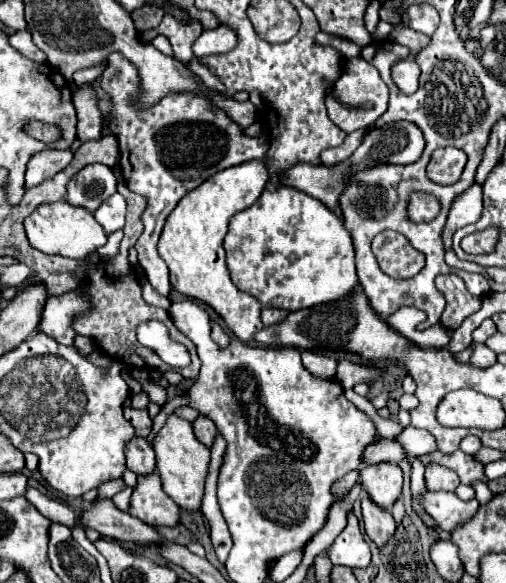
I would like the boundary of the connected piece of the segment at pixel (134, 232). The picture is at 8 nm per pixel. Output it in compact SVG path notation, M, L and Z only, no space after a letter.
M119 182L117 191L125 197L127 210L126 210L126 223L123 228L124 237L122 244L120 244L120 254L112 260L104 260L104 262L96 262L94 268L88 270L86 274L86 280L88 280L88 294L92 296L92 310L86 312L86 314L80 314L76 316L74 320L74 330L82 336L88 336L88 338L94 338L98 342L98 346L118 364L124 364L124 368L138 368L138 370L162 370L166 372L170 366L160 362L158 354L142 344L138 344L136 340L136 328L146 322L146 320L152 320L152 318L158 318L162 324L166 324L170 328L170 338L184 344L190 352L190 366L188 368L182 368L182 376L188 378L188 380L194 380L198 376L198 370L200 370L200 358L196 354L196 346L192 344L192 340L188 340L170 320L170 316L166 314L166 310L162 308L154 308L150 304L144 302L142 298L142 288L136 280L136 276L132 274L130 270L130 264L128 264L128 248L130 248L130 240L132 240L132 246L136 244L136 240L140 238L142 230L144 230L144 224L140 220L144 208L146 208L146 200L132 191L126 186L124 182Z

